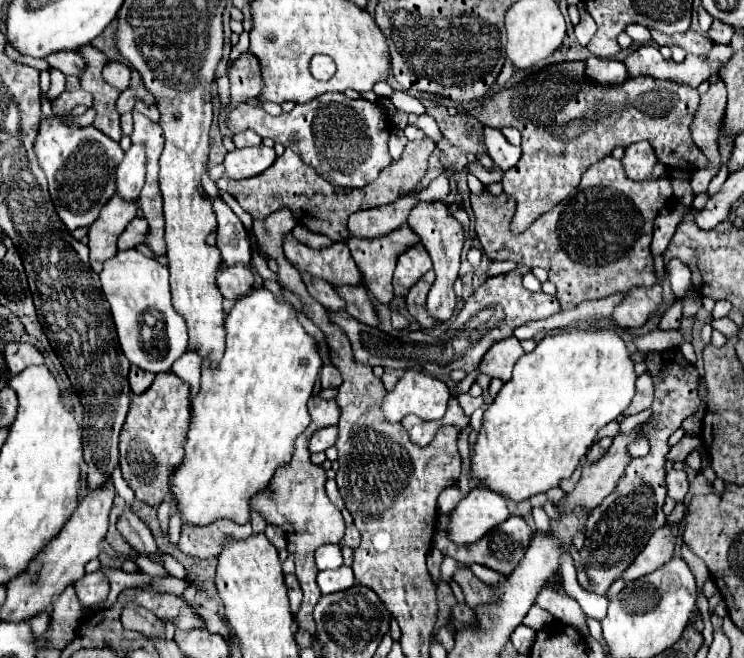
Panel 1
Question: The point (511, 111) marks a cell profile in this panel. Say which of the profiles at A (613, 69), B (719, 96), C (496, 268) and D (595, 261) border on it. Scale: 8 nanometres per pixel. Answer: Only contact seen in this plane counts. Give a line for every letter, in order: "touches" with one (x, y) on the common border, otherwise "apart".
A: touches (597, 83)
B: touches (694, 142)
C: apart
D: touches (549, 209)

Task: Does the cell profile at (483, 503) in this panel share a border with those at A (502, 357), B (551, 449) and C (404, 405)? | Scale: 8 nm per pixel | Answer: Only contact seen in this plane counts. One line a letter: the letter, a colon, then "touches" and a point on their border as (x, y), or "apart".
A: apart
B: touches (491, 490)
C: apart

